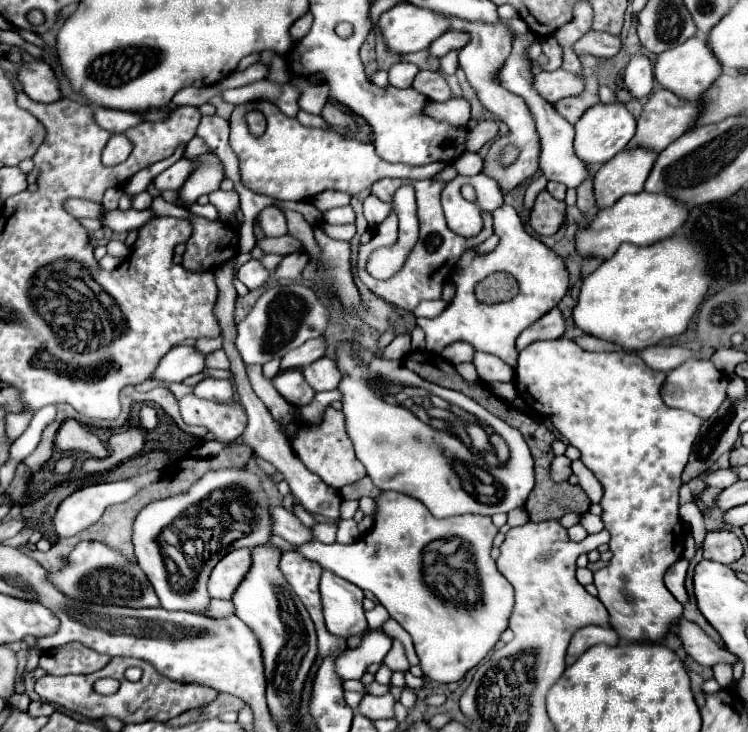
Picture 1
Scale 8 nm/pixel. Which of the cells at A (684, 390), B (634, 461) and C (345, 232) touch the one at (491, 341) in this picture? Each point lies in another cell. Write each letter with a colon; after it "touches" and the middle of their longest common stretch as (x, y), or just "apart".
A: apart
B: touches (517, 359)
C: apart

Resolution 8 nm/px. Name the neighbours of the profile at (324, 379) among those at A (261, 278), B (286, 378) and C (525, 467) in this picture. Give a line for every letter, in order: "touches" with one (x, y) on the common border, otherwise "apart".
A: apart
B: touches (307, 381)
C: touches (339, 372)

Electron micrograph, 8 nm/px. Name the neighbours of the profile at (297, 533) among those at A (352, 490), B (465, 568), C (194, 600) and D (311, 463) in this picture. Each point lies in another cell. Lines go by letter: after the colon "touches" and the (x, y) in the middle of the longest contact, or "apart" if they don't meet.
A: apart
B: touches (304, 543)
C: touches (271, 519)
D: apart

